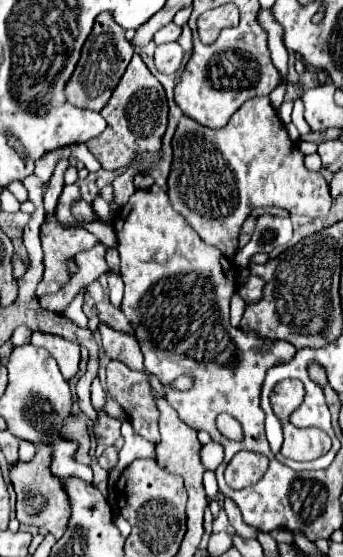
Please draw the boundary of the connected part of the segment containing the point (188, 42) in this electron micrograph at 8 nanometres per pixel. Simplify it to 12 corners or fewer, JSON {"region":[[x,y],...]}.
{"region":[[187,24],[177,40],[185,53],[192,53],[193,36]]}

